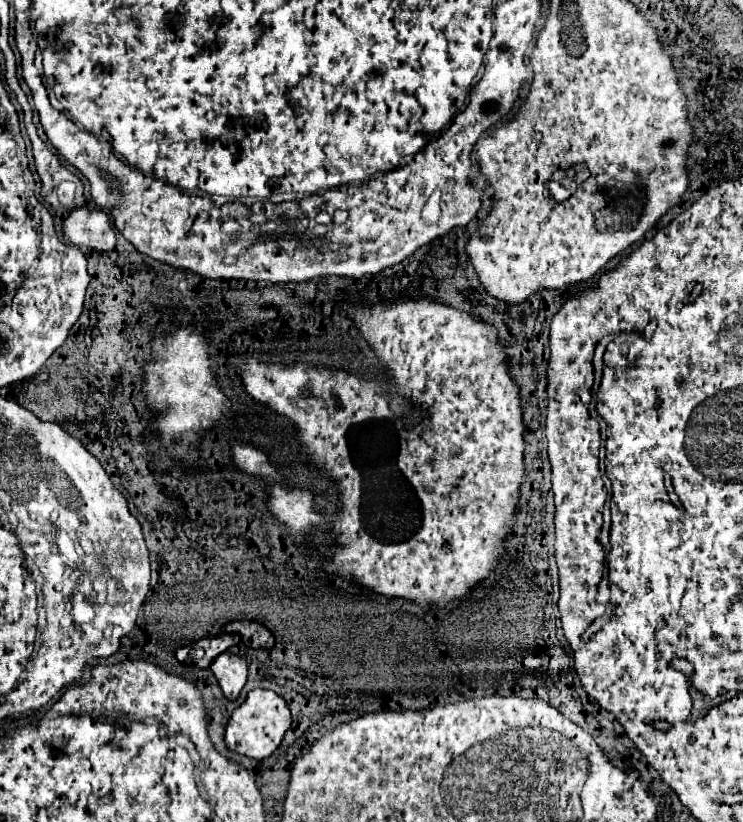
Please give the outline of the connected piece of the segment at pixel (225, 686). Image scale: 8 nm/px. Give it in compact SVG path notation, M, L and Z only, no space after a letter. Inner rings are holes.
M226 651L214 659L210 669L212 669L214 677L218 679L218 685L224 693L224 697L234 701L240 695L240 691L246 683L246 677L248 677L246 661L238 655L232 655Z

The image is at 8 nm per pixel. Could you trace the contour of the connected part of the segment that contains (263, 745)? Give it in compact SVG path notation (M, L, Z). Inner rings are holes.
M254 689L248 693L246 701L232 713L232 717L226 725L224 741L230 751L246 755L256 761L262 761L278 749L284 733L290 729L290 723L292 723L290 709L282 697L278 697L274 691Z

